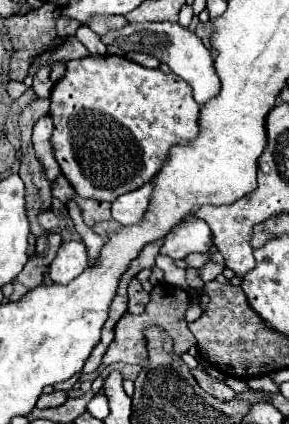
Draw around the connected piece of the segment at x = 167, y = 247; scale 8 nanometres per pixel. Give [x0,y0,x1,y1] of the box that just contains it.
[160,215,212,259]

